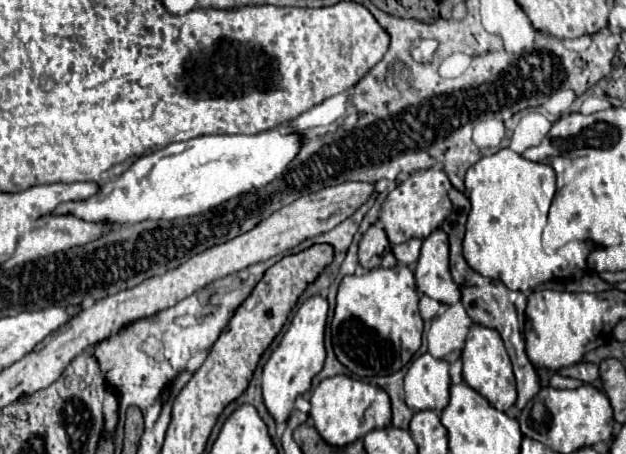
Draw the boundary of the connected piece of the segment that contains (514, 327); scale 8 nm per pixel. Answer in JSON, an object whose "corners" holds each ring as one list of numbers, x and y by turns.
{"corners":[[451,189,449,191,449,199,453,203,453,213,445,219,445,223,441,225,441,229,449,235,449,247,451,247,451,275,453,275,453,281,457,283,459,291,461,291,461,303,467,311,467,315,471,317,471,321,475,321,477,325,483,325,483,327,489,327,489,329,497,329,505,347,507,347,507,353,511,357,511,363,513,363,513,373,515,373,515,379,517,379,517,407,523,409,527,405,529,399,533,399,533,395,537,395,539,391,539,377,535,373,535,367,531,365,531,361,527,359,525,355,525,335,523,335,523,325,525,325,525,303,527,303,527,297,525,293,521,291,511,291,507,289,501,281,497,279,489,279,489,277,483,277,479,275,477,271,473,271,467,261,463,259,463,253,461,253,461,243,463,243,463,235,465,235,465,223,467,223,467,215,469,215,469,199,457,191,457,189]]}

